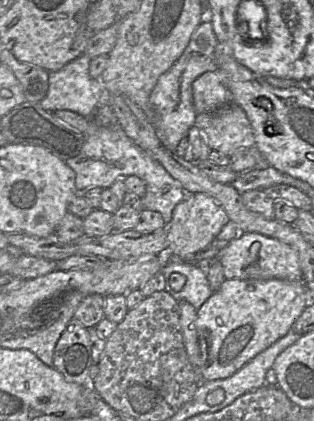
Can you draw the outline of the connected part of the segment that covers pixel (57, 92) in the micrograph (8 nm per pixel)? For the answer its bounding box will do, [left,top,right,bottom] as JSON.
[40,54,105,117]

